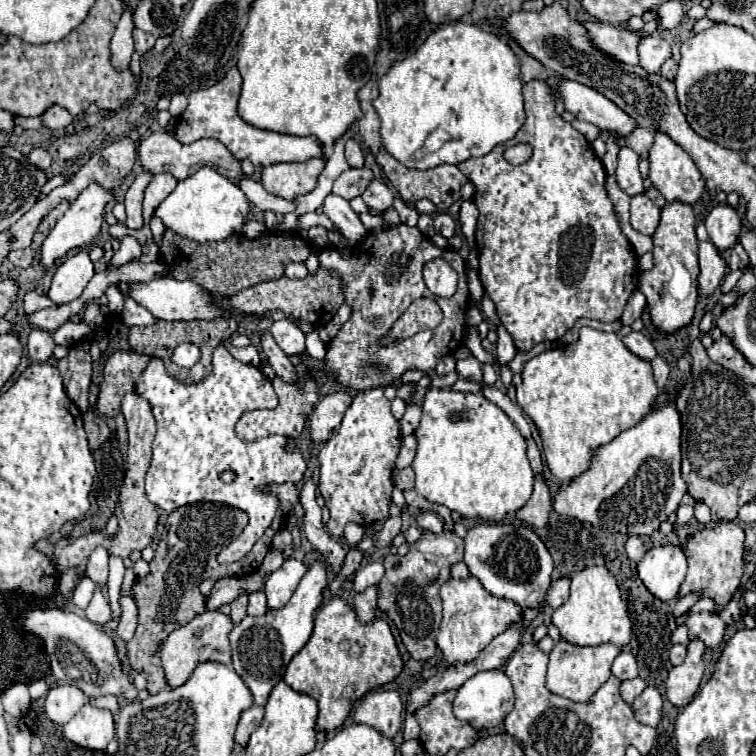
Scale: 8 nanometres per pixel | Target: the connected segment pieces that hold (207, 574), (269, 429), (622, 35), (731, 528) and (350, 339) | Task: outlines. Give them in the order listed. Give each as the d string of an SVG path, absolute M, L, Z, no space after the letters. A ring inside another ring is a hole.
M191 503L175 509L167 521L165 529L159 537L155 559L149 563L151 573L143 579L137 579L133 585L133 599L139 607L139 623L133 639L127 643L127 655L131 667L135 671L145 671L147 689L151 695L167 689L165 673L161 667L161 645L167 635L185 623L189 623L195 615L205 611L205 597L199 591L199 583L203 579L219 581L223 577L243 577L257 571L261 565L267 545L255 545L241 561L231 565L217 563L217 553L227 547L247 525L247 517L243 511L215 511L215 503Z
M299 373L301 379L309 379L305 381L305 387L299 389L297 385L293 383L283 383L279 377L273 379L273 389L279 397L279 405L273 410L260 410L246 411L243 417L237 421L235 425L235 433L239 435L239 439L243 441L255 441L255 439L261 439L261 437L269 437L273 433L277 435L285 435L285 437L301 437L303 429L305 429L305 417L307 413L311 413L311 407L317 403L319 399L319 389L317 389L317 383L311 379L311 377L305 377Z
M579 21L579 23L587 29L587 35L593 47L599 49L603 55L627 65L639 63L637 45L639 45L641 33L629 31L619 25L603 25L599 21Z
M721 521L719 525L699 529L693 537L689 537L689 543L685 547L689 571L679 593L687 595L691 591L701 591L715 603L721 605L729 603L743 577L743 545L745 545L745 531L741 525L733 521Z
M401 223L395 227L387 227L379 233L369 233L363 239L363 243L351 249L349 257L343 257L335 247L323 249L317 257L321 267L325 267L343 281L345 303L351 307L351 317L341 325L339 333L327 343L327 353L323 359L325 363L323 371L343 387L355 391L371 389L375 385L385 387L397 381L399 375L409 369L419 371L435 369L443 355L449 355L451 351L461 347L465 331L465 311L469 305L469 289L465 277L465 263L457 251L453 249L441 251L417 227ZM435 257L443 257L459 275L459 285L453 297L449 299L435 297L443 309L441 325L437 329L420 331L405 341L381 345L379 339L383 339L389 333L393 323L401 317L403 311L407 311L413 299L431 297L429 289L425 287L421 271L425 261ZM409 357L413 357L413 361L409 361ZM373 363L385 365L385 369L377 369Z

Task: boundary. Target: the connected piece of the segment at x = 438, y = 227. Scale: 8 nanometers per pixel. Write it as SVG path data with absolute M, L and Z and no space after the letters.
M437 213L435 215L435 233L443 235L443 237L453 237L457 231L457 225L455 225L455 219L449 215L449 213Z

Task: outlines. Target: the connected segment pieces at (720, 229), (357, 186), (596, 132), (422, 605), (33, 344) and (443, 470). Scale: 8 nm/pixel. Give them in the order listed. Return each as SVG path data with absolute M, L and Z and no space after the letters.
M723 203L723 205L717 205L715 209L711 209L711 213L705 219L705 227L707 227L709 237L715 243L715 247L719 251L727 251L739 239L741 219L731 205Z
M365 167L365 169L347 169L335 181L333 193L341 195L343 199L353 199L353 197L361 195L367 189L367 183L371 183L371 179L375 179L375 177L373 177L373 171L369 167Z
M575 119L571 124L576 130L582 133L589 142L594 141L601 135L601 131L590 123L582 122L578 119Z
M423 531L423 535L409 545L409 553L405 557L387 555L383 561L385 575L379 583L379 609L395 621L401 641L417 661L433 657L437 649L435 637L441 625L439 587L451 579L451 565L457 561L463 561L463 539L455 533L437 535L431 531Z
M33 329L27 341L27 353L35 361L47 361L53 355L53 337L49 331L43 329Z
M431 387L425 395L425 401L423 401L423 417L421 417L421 423L415 431L417 435L417 455L415 455L415 461L413 461L413 471L415 471L415 491L425 497L429 503L437 503L437 505L445 505L447 509L451 511L457 511L463 519L483 519L483 521L503 521L509 513L515 513L519 511L527 499L531 497L531 491L533 491L533 471L531 471L531 465L529 465L529 459L527 459L527 445L525 445L525 439L521 437L521 433L517 431L517 427L511 423L511 419L495 405L491 403L489 399L483 397L483 393L459 393L459 391L453 391L449 387L445 389L435 389Z

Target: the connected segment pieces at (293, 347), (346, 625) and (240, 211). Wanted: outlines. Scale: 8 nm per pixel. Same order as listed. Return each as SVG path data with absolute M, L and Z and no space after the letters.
M281 319L275 321L271 327L271 335L275 339L275 343L289 355L301 355L305 353L305 335L297 329L297 325L293 321Z
M333 597L319 607L313 635L287 665L283 681L295 691L317 699L317 727L325 733L331 733L343 725L353 707L353 691L347 689L355 689L355 701L359 701L367 691L393 681L401 669L403 659L387 621L375 619L373 623L363 625L357 621L353 609L343 599Z
M203 167L195 175L179 181L153 211L153 215L163 221L165 229L193 241L223 241L233 233L241 233L247 213L249 201L245 193L211 167Z

